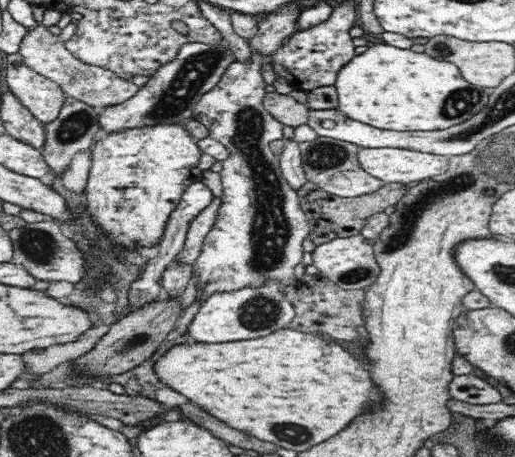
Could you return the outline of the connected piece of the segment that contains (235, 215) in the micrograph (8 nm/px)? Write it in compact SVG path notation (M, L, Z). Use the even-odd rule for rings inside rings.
M252 50L251 57L247 63L243 61L234 62L222 76L219 84L215 85L211 91L201 96L201 99L197 102L194 107L194 112L191 119L202 123L210 131L210 136L212 139L223 143L229 152L229 157L224 159L221 163L222 170L220 172L223 186L223 194L220 199L220 206L217 210L217 215L215 221L213 222L212 228L209 233L205 236L202 250L200 256L192 264L192 275L197 275L197 293L196 299L200 301L205 301L207 297L211 297L213 293L223 293L223 291L235 291L235 289L243 289L245 287L261 287L267 284L270 280L279 280L281 286L289 286L294 284L296 281L295 268L297 265L301 264L303 261L303 241L307 239L310 235L309 222L307 221L305 212L302 210L299 196L297 192L289 186L285 177L283 177L280 168L280 158L278 158L270 149L270 144L272 142L283 140L283 124L277 121L264 107L263 97L265 97L265 86L266 83L263 80L263 75L261 73L261 68L264 62L267 61L263 54L257 52L257 50Z

